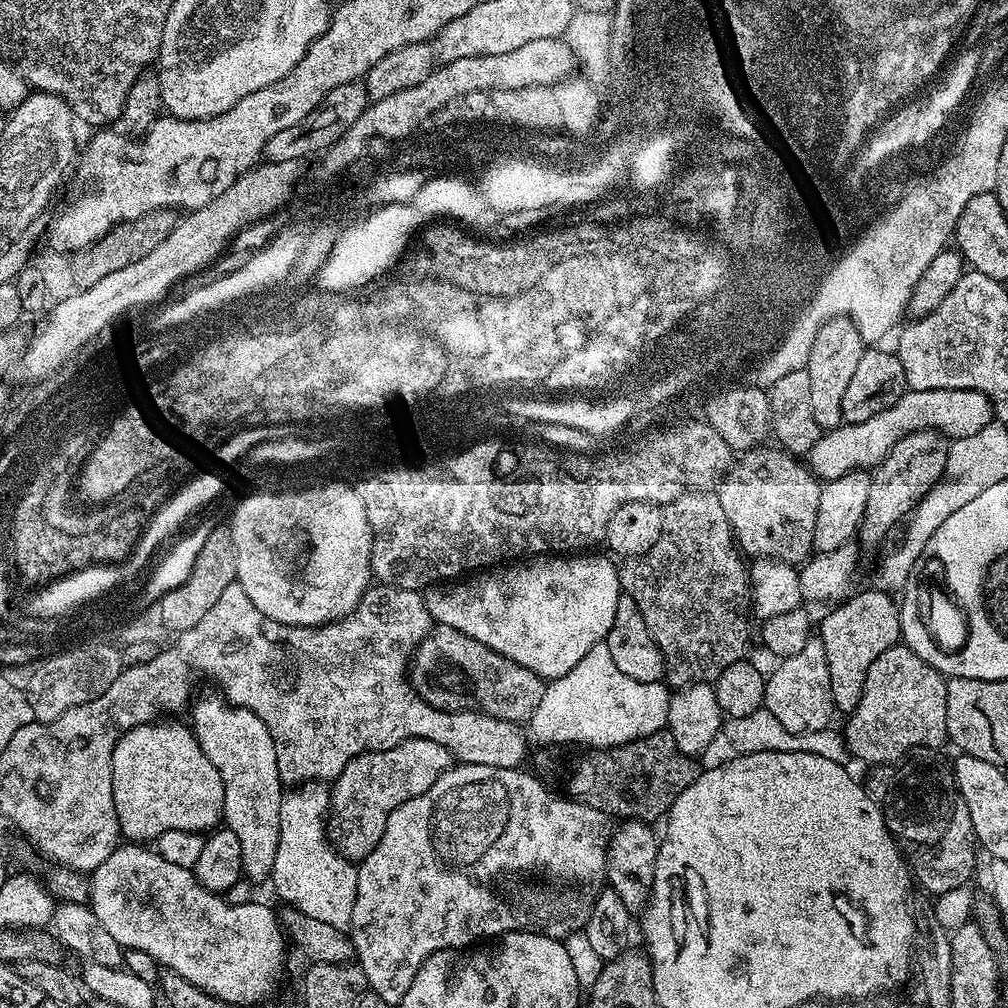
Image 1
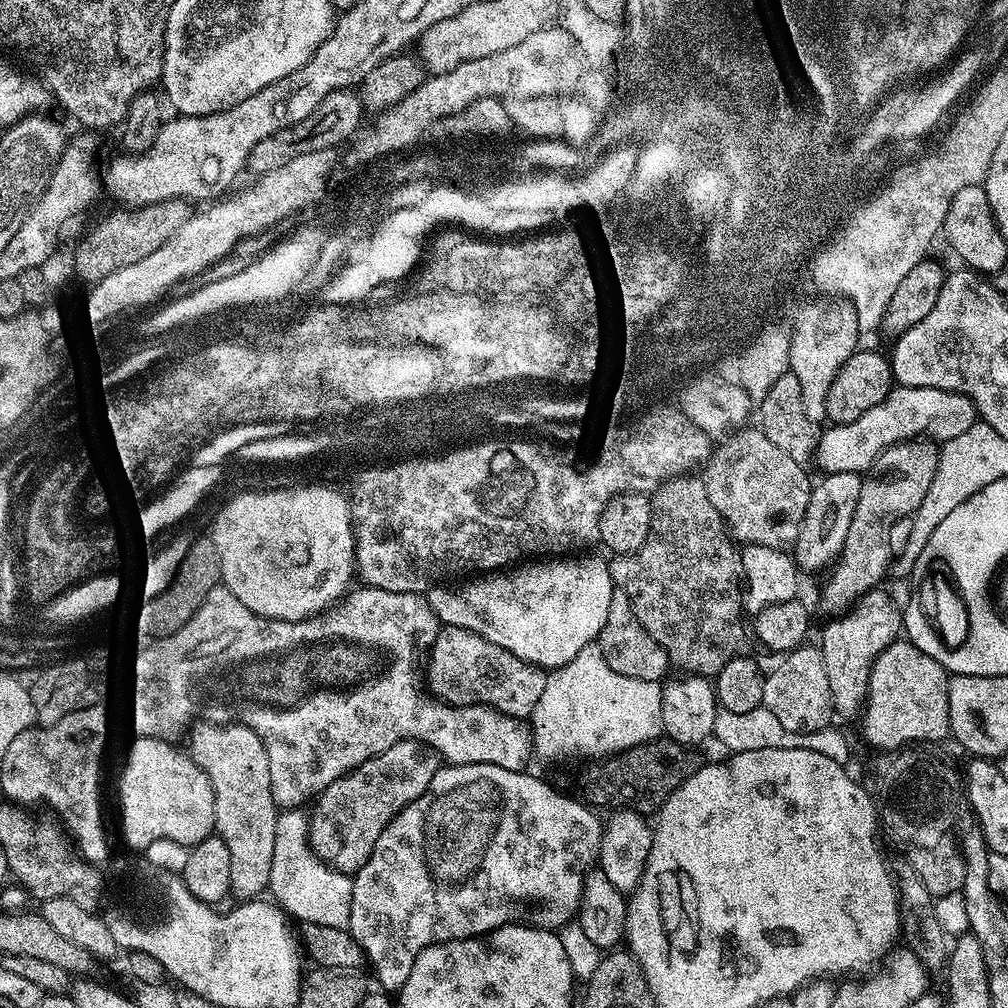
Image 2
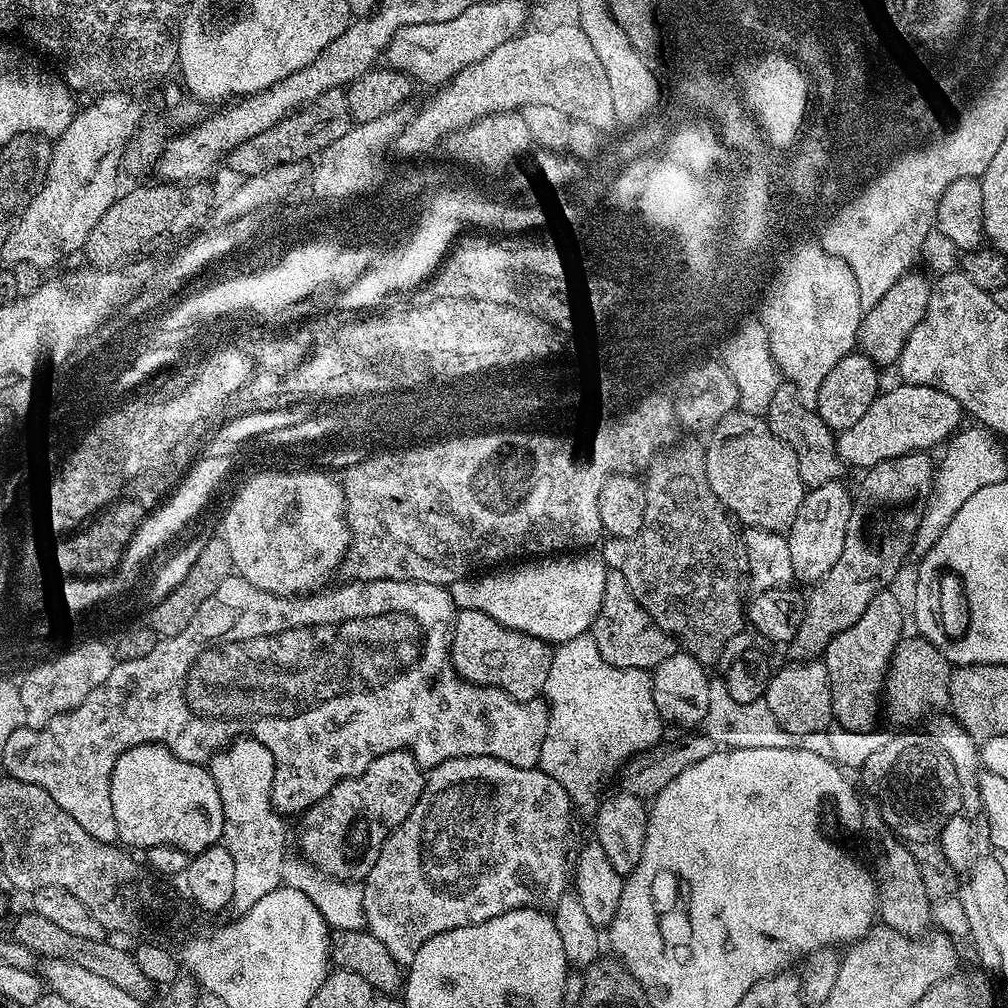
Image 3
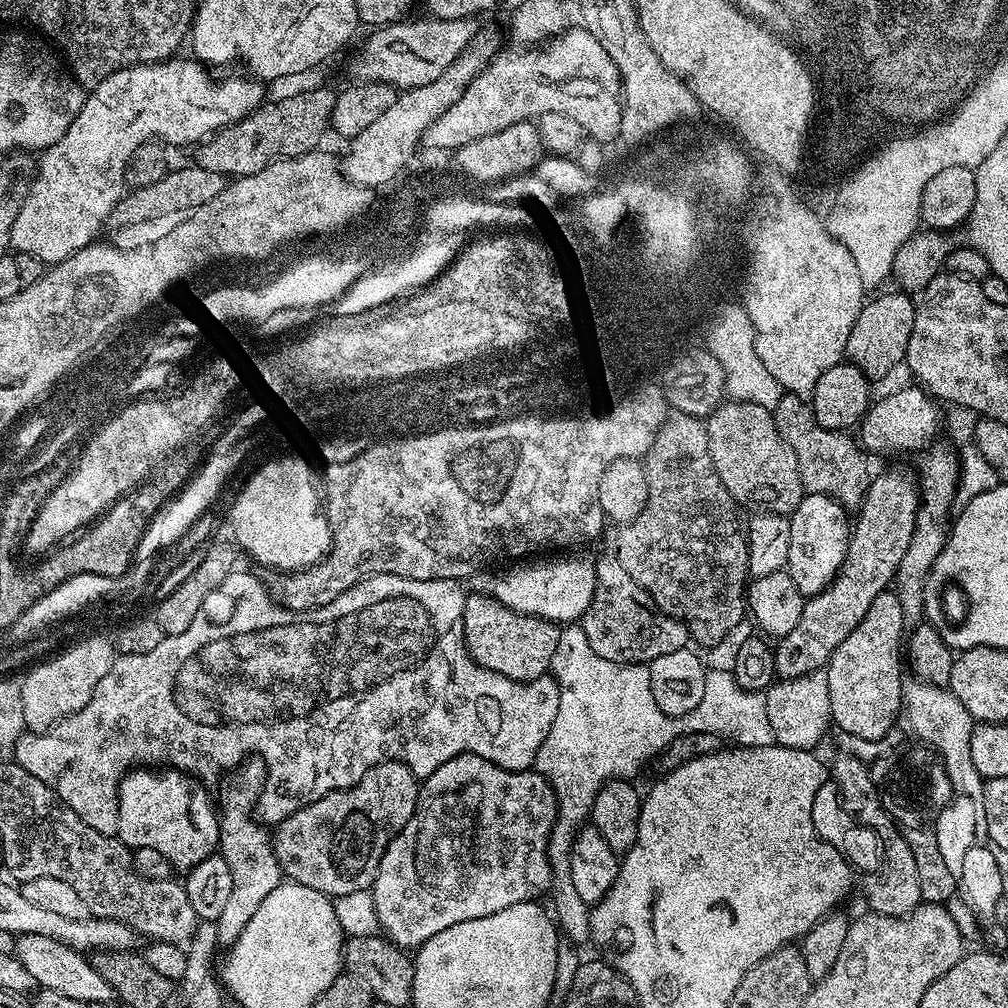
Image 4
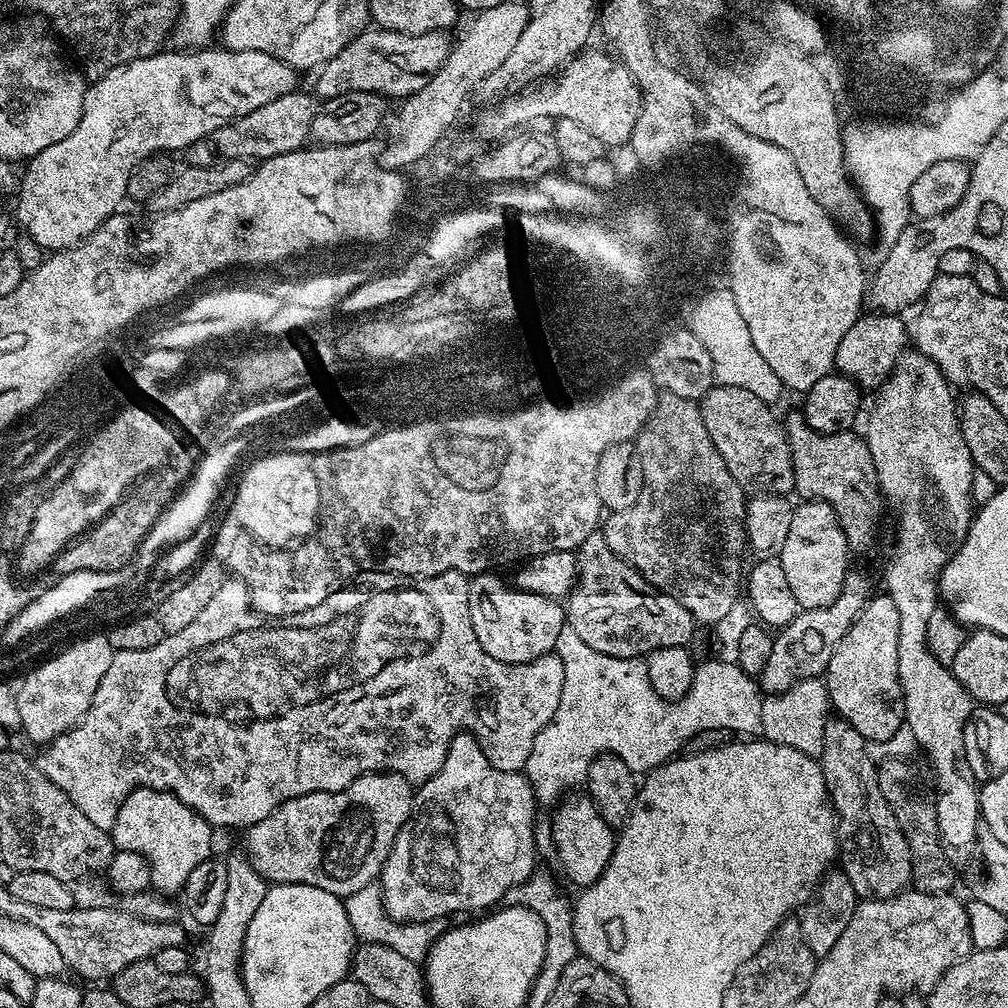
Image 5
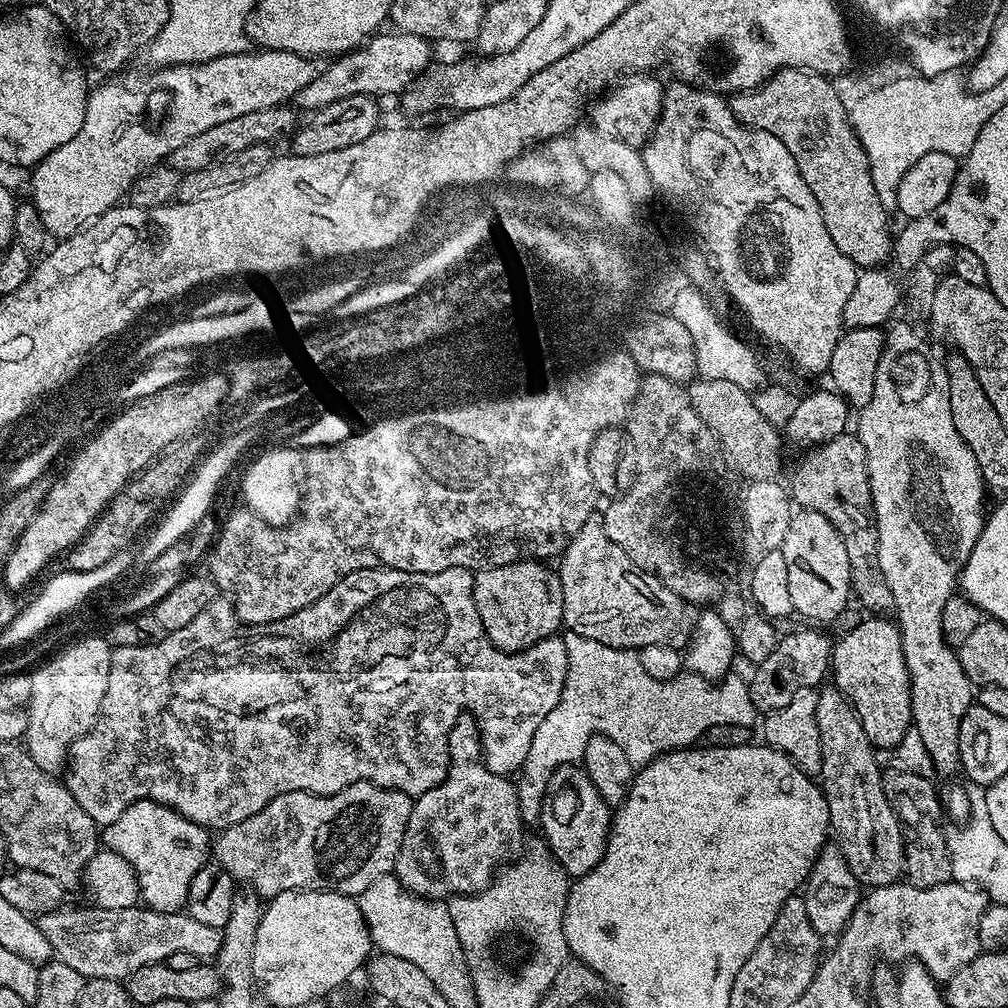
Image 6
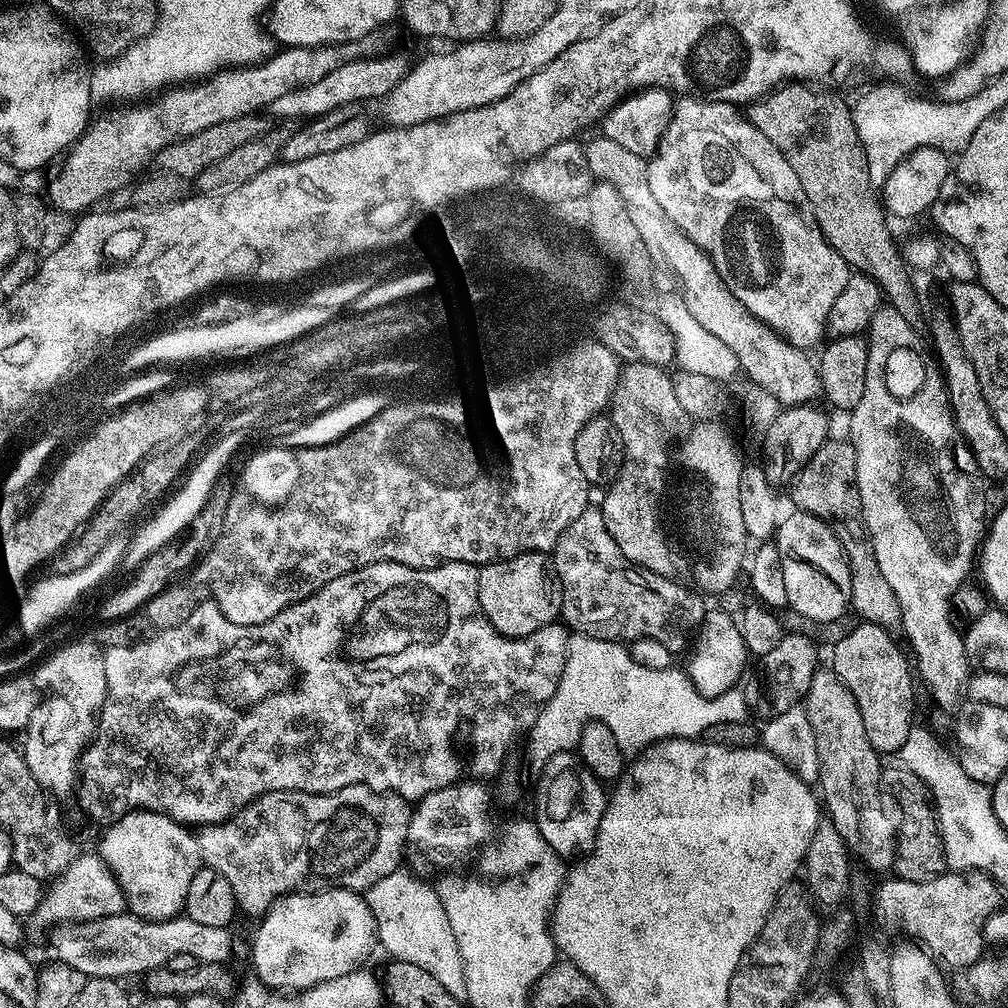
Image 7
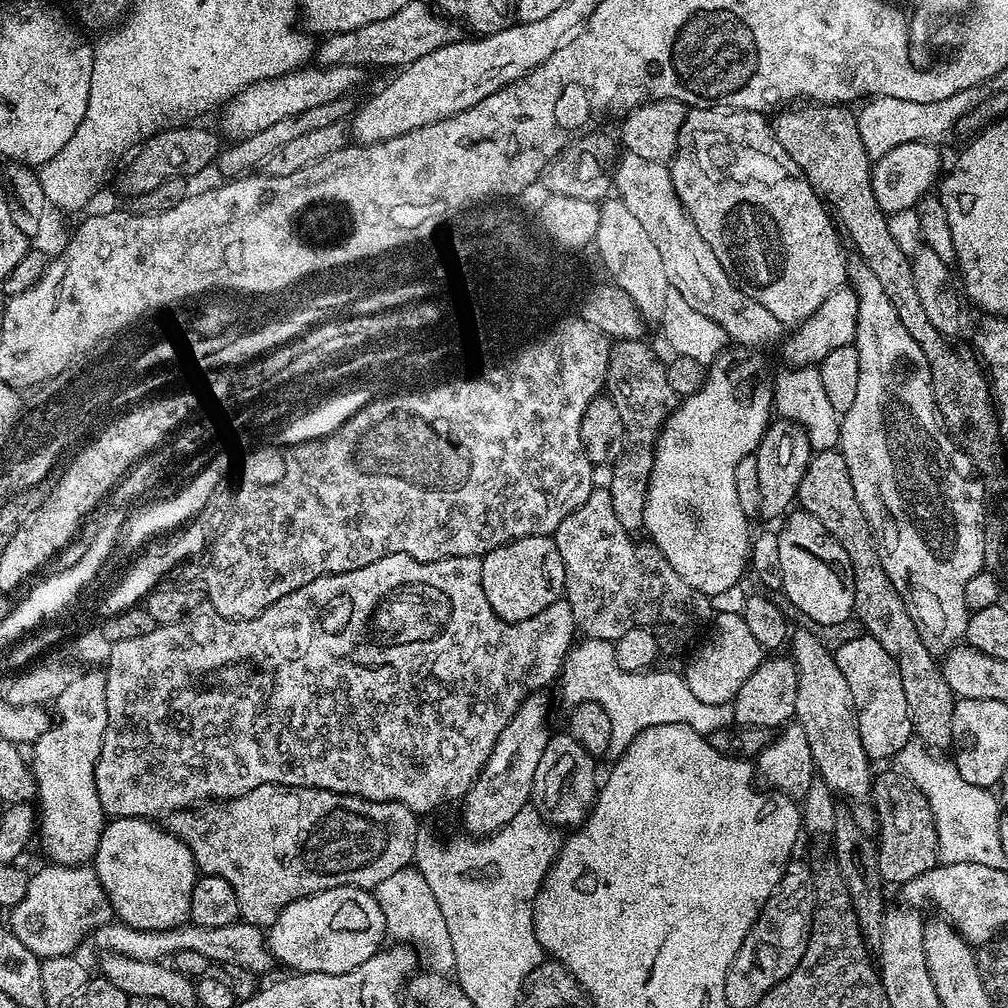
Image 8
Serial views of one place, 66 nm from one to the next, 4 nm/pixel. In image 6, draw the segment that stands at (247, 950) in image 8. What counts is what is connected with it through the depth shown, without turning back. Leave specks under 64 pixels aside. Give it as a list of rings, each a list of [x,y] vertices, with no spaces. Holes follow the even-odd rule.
[[[140,906],[122,910],[89,908],[70,908],[66,912],[51,910],[43,913],[38,923],[50,942],[55,959],[66,962],[66,966],[90,980],[110,978],[124,982],[134,970],[142,970],[142,966],[167,962],[170,954],[194,954],[197,961],[204,962],[215,957],[220,948],[221,929],[190,918],[184,910],[154,912]]]

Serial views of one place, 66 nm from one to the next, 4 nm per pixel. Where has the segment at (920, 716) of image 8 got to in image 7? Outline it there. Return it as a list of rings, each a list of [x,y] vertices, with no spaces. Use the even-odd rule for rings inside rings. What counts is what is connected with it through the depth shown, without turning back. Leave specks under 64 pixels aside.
[[[829,438],[823,446],[806,462],[806,466],[796,476],[790,488],[790,499],[797,509],[806,514],[814,514],[828,524],[829,530],[838,538],[850,566],[850,608],[861,621],[877,624],[879,628],[895,630],[901,627],[900,603],[894,598],[890,582],[878,567],[874,558],[874,546],[864,525],[864,515],[860,509],[860,495],[856,489],[856,455],[854,446],[847,439]]]

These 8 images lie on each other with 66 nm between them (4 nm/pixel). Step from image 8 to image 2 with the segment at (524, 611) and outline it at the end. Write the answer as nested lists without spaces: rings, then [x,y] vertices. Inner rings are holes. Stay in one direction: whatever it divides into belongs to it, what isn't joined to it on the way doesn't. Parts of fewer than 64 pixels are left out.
[[[444,626],[439,630],[428,660],[427,685],[437,699],[445,704],[487,704],[508,716],[531,717],[538,698],[542,698],[542,690],[546,690],[545,669],[469,628]]]

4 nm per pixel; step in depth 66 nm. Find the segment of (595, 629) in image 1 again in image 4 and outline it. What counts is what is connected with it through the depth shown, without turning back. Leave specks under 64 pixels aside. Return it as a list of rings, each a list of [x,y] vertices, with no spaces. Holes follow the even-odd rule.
[[[556,554],[553,555],[556,556],[553,560],[536,558],[531,562],[505,567],[508,568],[505,572],[500,572],[493,580],[485,582],[483,591],[502,602],[502,606],[524,616],[537,616],[560,626],[571,625],[583,617],[594,598],[596,566],[591,559],[588,561],[580,556],[568,555],[572,554]],[[532,562],[533,564],[528,564]]]

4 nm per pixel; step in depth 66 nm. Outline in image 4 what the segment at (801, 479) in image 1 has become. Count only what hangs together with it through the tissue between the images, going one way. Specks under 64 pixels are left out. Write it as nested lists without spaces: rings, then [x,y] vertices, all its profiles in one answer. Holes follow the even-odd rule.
[[[745,400],[723,401],[706,420],[708,452],[722,484],[739,505],[750,504],[763,511],[789,515],[806,494],[798,471],[797,452],[778,433],[772,411]]]

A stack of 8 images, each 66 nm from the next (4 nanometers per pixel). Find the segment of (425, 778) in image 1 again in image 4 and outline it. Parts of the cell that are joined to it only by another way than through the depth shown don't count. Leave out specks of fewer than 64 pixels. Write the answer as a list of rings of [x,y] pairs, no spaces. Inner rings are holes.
[[[387,760],[370,769],[354,786],[339,788],[326,794],[318,802],[310,802],[302,810],[290,814],[274,828],[274,847],[280,871],[293,884],[310,886],[322,895],[335,898],[354,894],[354,890],[371,889],[378,862],[386,846],[406,826],[414,814],[420,797],[421,781],[402,762]]]

